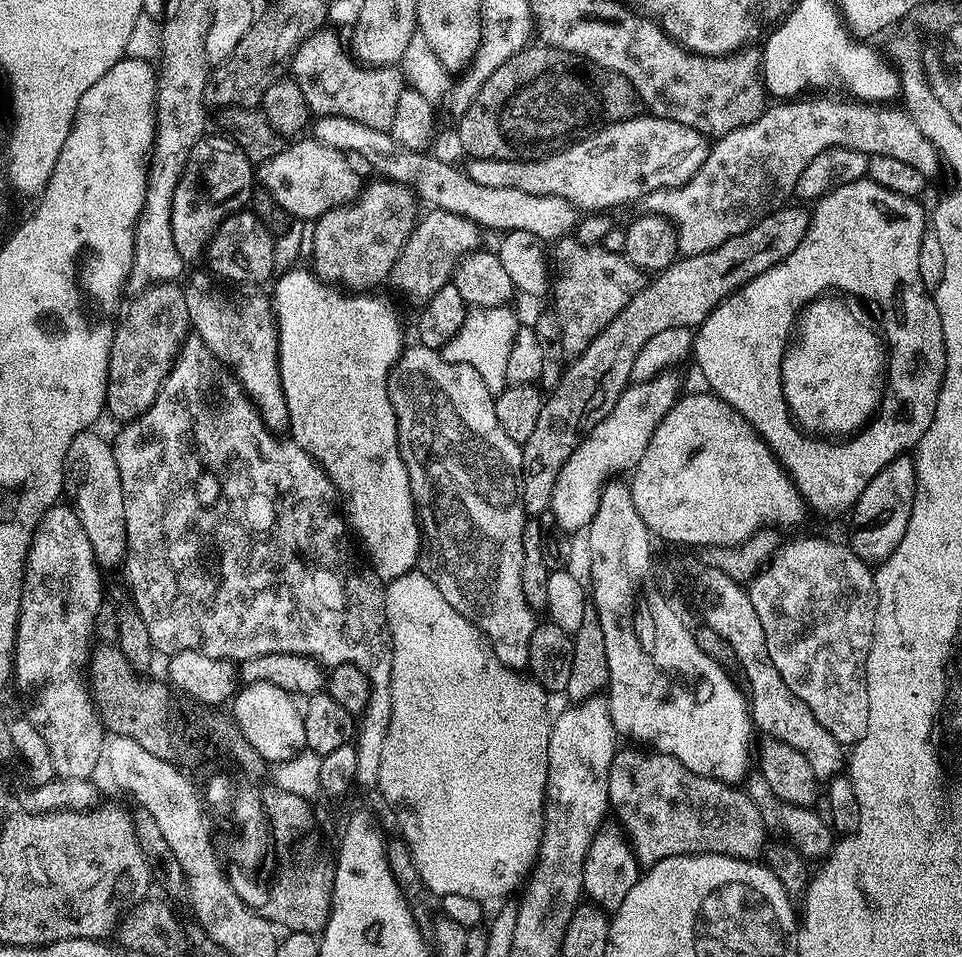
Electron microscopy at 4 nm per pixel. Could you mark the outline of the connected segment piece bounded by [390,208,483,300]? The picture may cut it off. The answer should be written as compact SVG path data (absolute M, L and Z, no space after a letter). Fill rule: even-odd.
M433 208L427 212L425 217L423 215L417 221L402 254L392 267L390 277L391 283L394 282L402 291L421 300L427 300L442 286L451 283L459 263L481 247L483 236L481 228L462 215Z

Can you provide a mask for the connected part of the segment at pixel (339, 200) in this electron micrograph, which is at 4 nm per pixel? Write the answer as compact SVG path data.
M313 138L304 139L289 143L277 156L259 165L258 184L259 187L261 184L272 195L273 202L278 207L285 208L292 218L312 222L332 208L355 200L362 191L362 178L351 173L345 153L322 145Z

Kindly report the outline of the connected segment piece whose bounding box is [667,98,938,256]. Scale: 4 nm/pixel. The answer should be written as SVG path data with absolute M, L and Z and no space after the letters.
M808 99L773 103L776 105L773 108L772 105L765 107L763 114L754 122L750 122L750 126L719 137L709 147L708 156L702 162L701 168L684 185L667 193L669 216L667 219L675 231L676 247L680 256L706 254L722 246L722 242L750 230L750 226L754 226L771 212L777 212L779 208L785 207L793 199L793 189L798 178L802 178L802 170L806 170L806 166L810 166L810 162L818 158L822 150L849 148L858 150L870 158L873 156L898 158L914 166L914 170L918 170L925 178L931 177L936 164L938 168L936 149L926 138L926 134L918 130L918 126L907 111L898 112L892 108L894 106L875 106L870 102L846 104L842 100Z

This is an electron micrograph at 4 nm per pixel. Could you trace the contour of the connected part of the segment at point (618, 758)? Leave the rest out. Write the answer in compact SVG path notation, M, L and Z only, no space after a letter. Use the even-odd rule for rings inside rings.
M636 746L628 747L632 748L626 749L625 752L624 749L617 751L612 760L610 778L608 779L608 802L611 811L614 814L616 812L618 816L616 818L624 829L624 835L628 837L628 843L632 845L632 851L636 853L636 858L641 865L651 866L675 856L733 856L739 860L756 860L763 853L766 847L766 839L764 840L766 829L758 812L758 807L755 806L744 790L730 784L724 784L714 778L706 778L702 774L694 774L694 770L686 770L686 766L682 766L682 762L678 762L678 758L674 758L670 754L662 754L655 750L641 750Z

